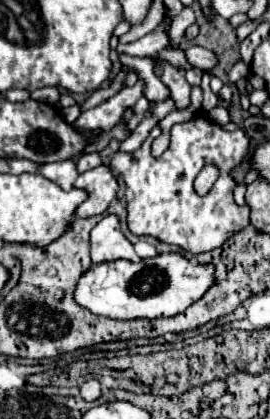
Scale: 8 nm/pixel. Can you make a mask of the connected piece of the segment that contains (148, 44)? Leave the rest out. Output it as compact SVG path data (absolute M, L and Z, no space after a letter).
M165 16L161 20L161 24L153 32L149 32L147 36L143 36L143 38L139 38L135 42L123 44L123 50L121 52L123 54L129 54L129 56L141 56L141 58L159 52L161 48L165 48L169 44L169 26L171 26L171 22Z

